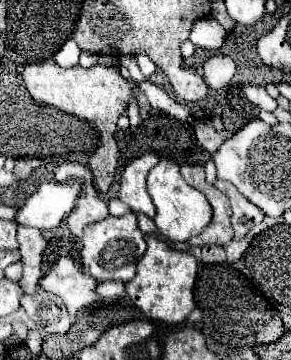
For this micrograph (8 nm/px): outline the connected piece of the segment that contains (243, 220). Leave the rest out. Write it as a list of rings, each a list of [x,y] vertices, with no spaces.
[[[216,181],[214,183],[216,189],[220,189],[222,193],[228,195],[230,199],[230,207],[232,207],[232,231],[234,231],[234,241],[240,241],[242,237],[246,237],[246,233],[258,225],[264,219],[264,213],[250,203],[246,197],[242,197],[238,193],[238,189],[226,181]]]

